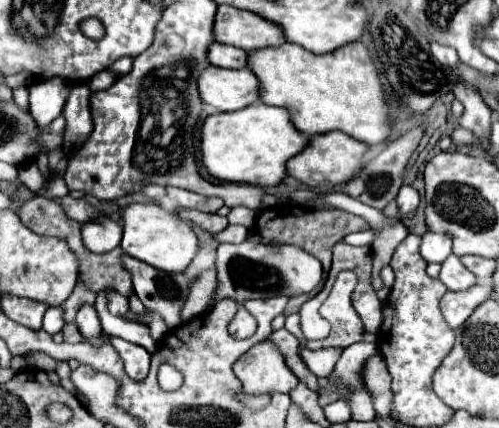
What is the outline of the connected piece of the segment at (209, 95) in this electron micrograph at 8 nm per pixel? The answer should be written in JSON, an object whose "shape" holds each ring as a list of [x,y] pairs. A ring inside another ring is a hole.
{"shape":[[[208,66],[198,76],[198,94],[204,104],[210,104],[218,108],[220,112],[232,112],[232,110],[240,110],[248,104],[258,102],[258,80],[248,68],[228,70],[228,68]]]}

